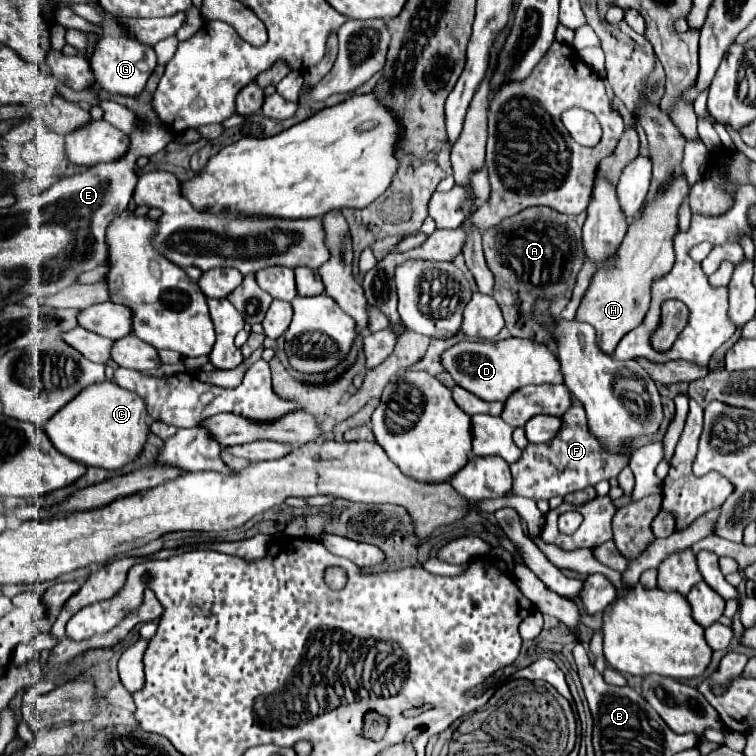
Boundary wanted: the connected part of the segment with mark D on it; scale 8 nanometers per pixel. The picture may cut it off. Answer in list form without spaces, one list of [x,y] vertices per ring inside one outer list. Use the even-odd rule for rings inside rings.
[[[509,337],[505,341],[461,341],[443,353],[441,361],[457,385],[489,403],[505,401],[509,393],[515,393],[525,385],[563,383],[557,357],[545,343],[531,339]]]

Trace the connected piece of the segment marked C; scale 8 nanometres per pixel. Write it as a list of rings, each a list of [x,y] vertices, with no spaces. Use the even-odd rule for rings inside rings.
[[[103,381],[101,385],[91,385],[83,389],[49,425],[45,425],[47,437],[53,441],[55,449],[65,457],[83,463],[85,467],[101,469],[121,469],[127,463],[133,463],[149,435],[147,423],[147,403],[133,391],[127,391],[113,381]]]

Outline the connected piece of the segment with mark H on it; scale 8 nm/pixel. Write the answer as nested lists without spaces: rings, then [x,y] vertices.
[[[673,173],[665,187],[647,201],[641,215],[629,225],[617,251],[617,269],[599,269],[581,301],[577,321],[585,321],[595,327],[597,341],[605,353],[613,353],[617,343],[641,325],[651,303],[651,285],[659,277],[667,275],[675,261],[673,239],[679,231],[679,207],[689,195],[689,183],[683,173]]]

